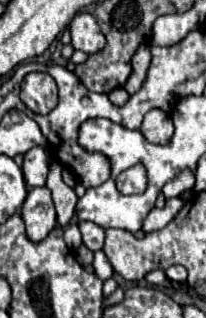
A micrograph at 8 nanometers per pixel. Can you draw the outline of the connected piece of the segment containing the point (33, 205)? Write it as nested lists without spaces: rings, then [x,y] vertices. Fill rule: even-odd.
[[[32,188],[20,210],[26,222],[26,234],[32,242],[40,242],[58,224],[54,202],[48,188]]]

